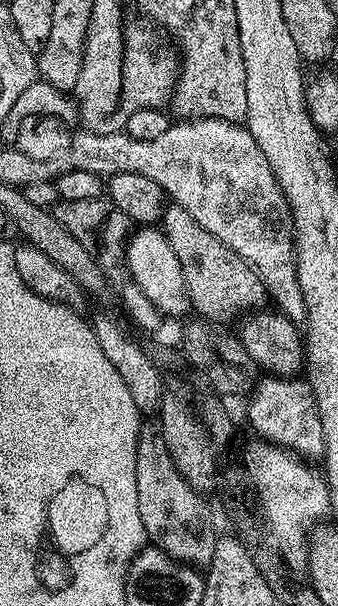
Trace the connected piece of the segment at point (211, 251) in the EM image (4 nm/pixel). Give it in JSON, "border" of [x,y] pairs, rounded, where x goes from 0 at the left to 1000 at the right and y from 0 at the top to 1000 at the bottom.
{"border":[[[497,337],[482,347],[476,376],[494,389],[500,408],[512,408],[512,416],[524,419],[524,434],[536,434],[536,454],[547,454],[565,510],[604,530],[683,533],[710,520],[775,505],[766,502],[784,497],[784,479],[751,441],[713,427],[713,421],[678,414],[654,394],[618,388],[618,381],[607,381],[607,375],[595,375],[583,361],[547,348],[547,342]]]}

